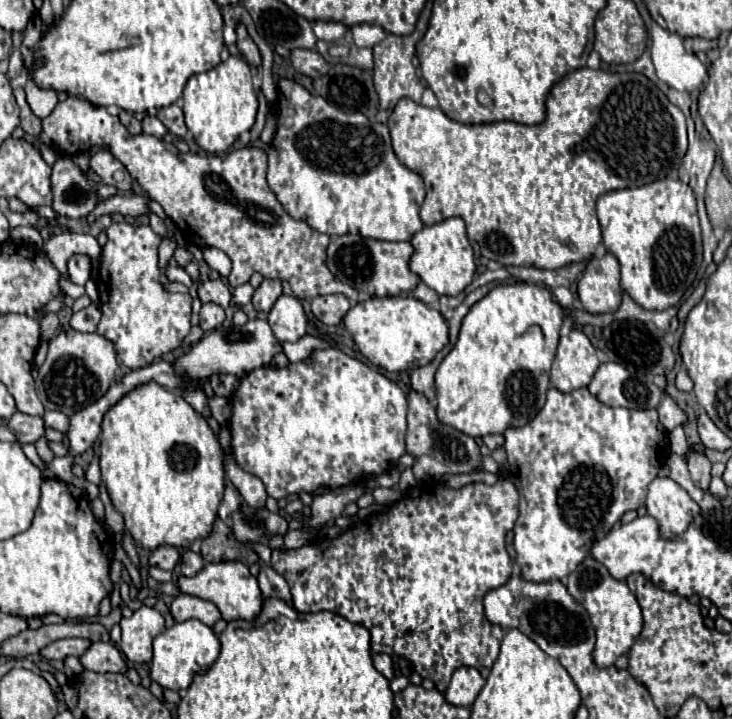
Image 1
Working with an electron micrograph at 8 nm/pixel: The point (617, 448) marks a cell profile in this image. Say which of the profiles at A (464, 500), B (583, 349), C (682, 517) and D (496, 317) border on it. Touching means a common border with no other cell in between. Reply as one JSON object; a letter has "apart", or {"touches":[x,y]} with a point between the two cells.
{"A":{"touches":[518,499]},"B":{"touches":[567,391]},"C":{"touches":[647,490]},"D":{"touches":[532,417]}}

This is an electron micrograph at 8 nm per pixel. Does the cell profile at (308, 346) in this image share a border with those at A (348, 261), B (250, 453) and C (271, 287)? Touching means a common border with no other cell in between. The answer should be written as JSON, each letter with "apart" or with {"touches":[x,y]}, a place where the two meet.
{"A":"apart","B":{"touches":[311,353]},"C":"apart"}

